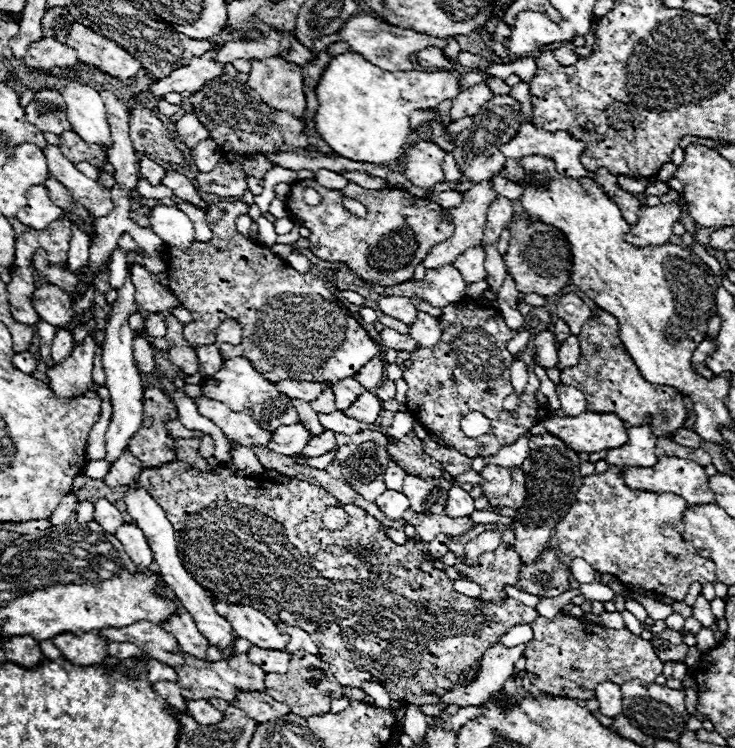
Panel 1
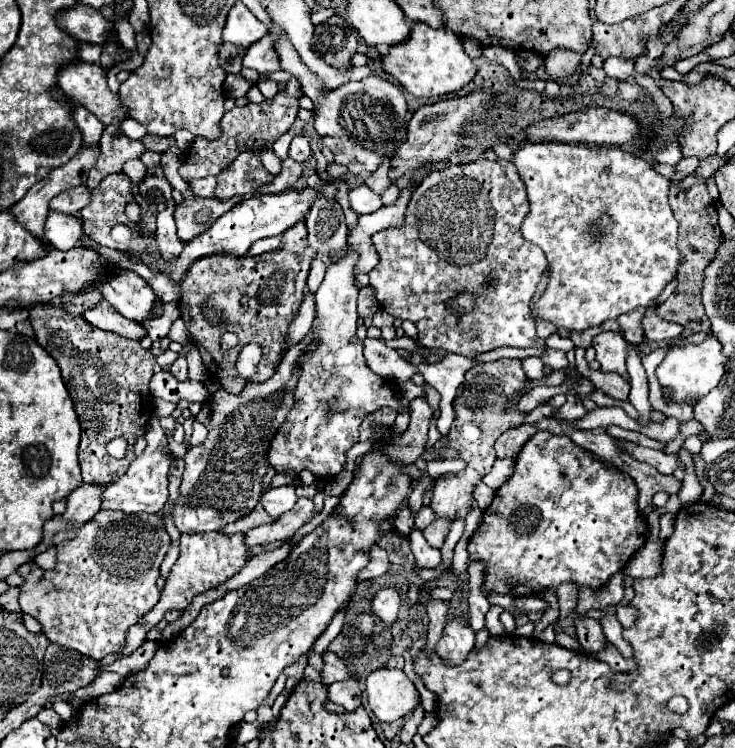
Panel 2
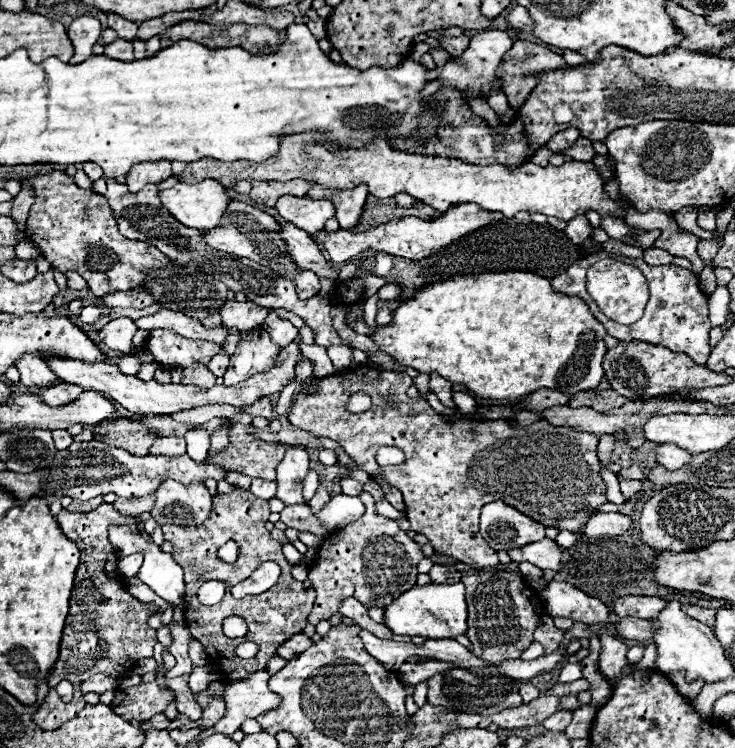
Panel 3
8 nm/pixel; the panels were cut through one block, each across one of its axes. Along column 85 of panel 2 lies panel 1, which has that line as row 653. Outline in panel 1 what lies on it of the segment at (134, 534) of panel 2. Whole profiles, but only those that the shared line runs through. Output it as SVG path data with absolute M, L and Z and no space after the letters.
M558 614L554 620L538 616L530 626L534 638L524 652L528 658L526 670L532 674L532 684L542 692L588 700L594 698L596 686L604 680L622 686L636 678L642 682L654 682L654 678L662 674L662 662L654 654L652 644L626 628L602 628L568 614Z

